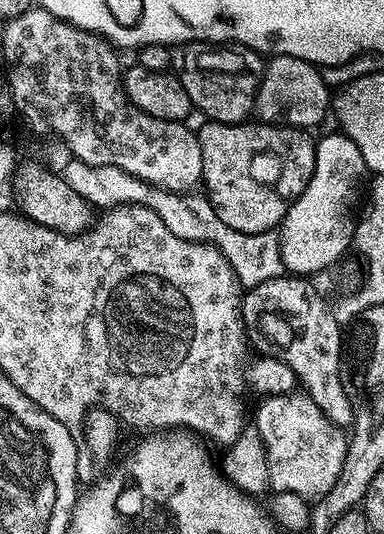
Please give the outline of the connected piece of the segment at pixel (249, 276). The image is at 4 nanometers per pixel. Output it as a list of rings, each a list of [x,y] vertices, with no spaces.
[[[78,158],[67,164],[63,177],[67,184],[71,184],[72,190],[79,192],[79,196],[89,202],[90,207],[108,208],[127,204],[146,206],[159,216],[159,220],[163,220],[163,224],[167,224],[167,228],[171,228],[171,232],[175,232],[175,236],[192,242],[211,243],[219,248],[219,252],[223,252],[223,256],[227,256],[227,264],[231,264],[237,273],[242,287],[253,288],[259,282],[282,277],[281,243],[278,235],[273,230],[265,230],[262,234],[244,234],[235,228],[227,228],[227,224],[215,216],[208,197],[200,193],[197,195],[197,192],[164,190],[151,182],[144,182],[131,172],[123,172],[123,168],[87,164]]]

